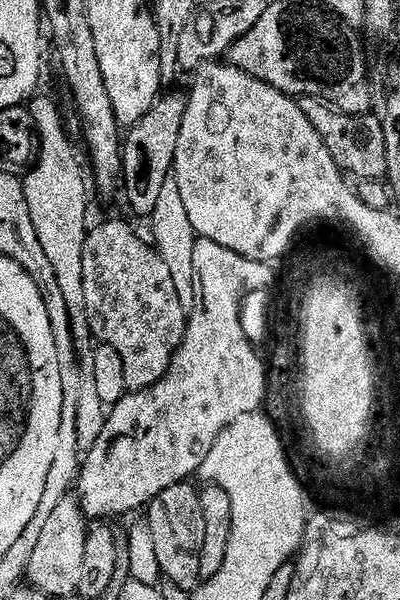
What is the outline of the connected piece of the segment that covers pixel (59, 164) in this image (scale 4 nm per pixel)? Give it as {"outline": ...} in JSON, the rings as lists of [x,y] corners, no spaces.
{"outline":[[[34,95],[27,104],[29,113],[35,118],[37,133],[41,136],[41,155],[37,157],[36,164],[29,169],[23,183],[25,185],[27,206],[31,210],[31,223],[35,225],[35,234],[39,234],[39,246],[43,246],[43,254],[47,254],[47,259],[51,261],[51,267],[55,269],[55,279],[57,279],[59,287],[63,290],[63,298],[67,302],[68,317],[71,318],[72,341],[75,342],[77,365],[80,370],[79,402],[76,408],[76,446],[78,453],[84,454],[94,448],[95,442],[99,440],[99,436],[103,432],[103,426],[107,419],[106,407],[99,398],[96,387],[95,352],[97,346],[87,318],[87,298],[83,294],[83,246],[87,235],[87,225],[90,223],[90,221],[88,222],[89,192],[85,189],[87,172],[86,169],[85,172],[81,169],[81,164],[77,161],[77,152],[73,149],[68,134],[65,133],[65,124],[61,121],[61,112],[57,109],[56,102],[49,96],[41,95]]]}

